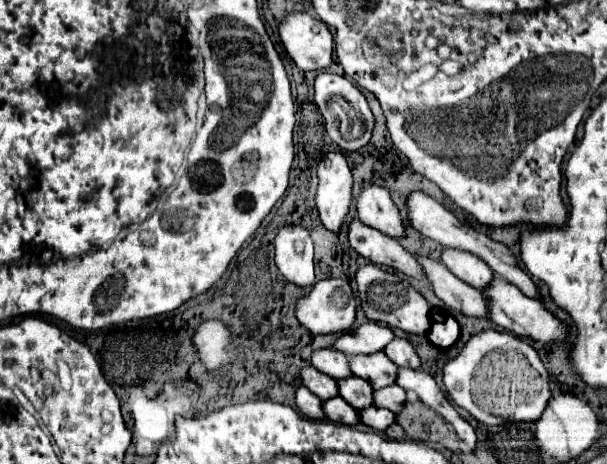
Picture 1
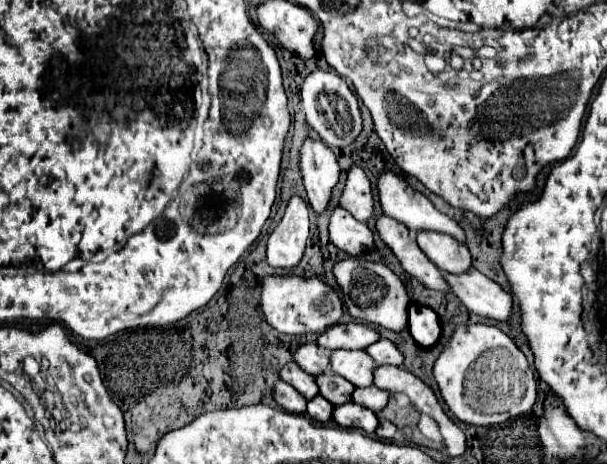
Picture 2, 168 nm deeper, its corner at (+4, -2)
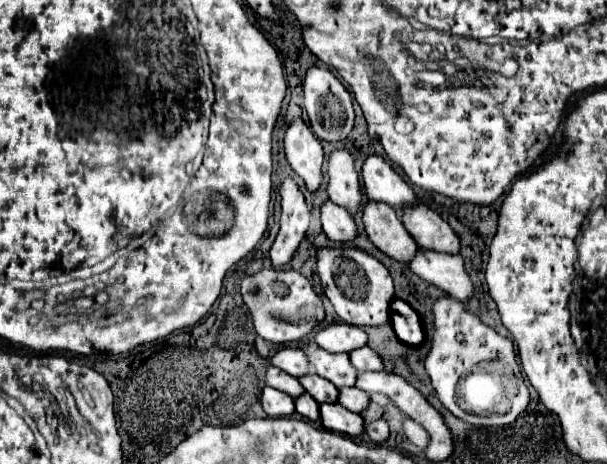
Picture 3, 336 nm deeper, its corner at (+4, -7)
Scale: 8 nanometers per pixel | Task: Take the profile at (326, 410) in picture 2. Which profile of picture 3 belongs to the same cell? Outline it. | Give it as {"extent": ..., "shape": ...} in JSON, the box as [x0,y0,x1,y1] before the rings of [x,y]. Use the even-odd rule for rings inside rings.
{"extent":[296,394,320,422],"shape":[[[308,394],[296,398],[296,412],[312,422],[320,420],[320,404],[316,404],[316,400],[312,400],[312,396]]]}

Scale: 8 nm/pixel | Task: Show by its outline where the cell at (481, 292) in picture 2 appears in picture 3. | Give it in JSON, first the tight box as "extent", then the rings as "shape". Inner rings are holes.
{"extent":[410,248,474,304],"shape":[[[418,248],[410,270],[462,304],[468,304],[474,298],[472,280],[464,270],[464,260],[458,254],[448,256],[442,252],[428,252]]]}

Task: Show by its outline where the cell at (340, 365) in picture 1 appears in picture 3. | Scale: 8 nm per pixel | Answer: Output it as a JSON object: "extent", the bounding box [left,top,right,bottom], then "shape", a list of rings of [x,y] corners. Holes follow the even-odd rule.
{"extent":[272,348,310,378],"shape":[[[284,348],[280,350],[274,358],[272,358],[272,364],[296,378],[304,376],[310,372],[310,364],[308,364],[308,356],[304,350],[300,348]]]}

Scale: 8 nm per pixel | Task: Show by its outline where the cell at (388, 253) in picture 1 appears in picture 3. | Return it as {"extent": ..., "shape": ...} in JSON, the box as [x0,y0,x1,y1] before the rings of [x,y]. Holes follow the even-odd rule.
{"extent":[322,200,358,244],"shape":[[[330,200],[322,206],[322,228],[328,240],[332,240],[334,244],[354,242],[358,238],[358,226],[354,218]]]}

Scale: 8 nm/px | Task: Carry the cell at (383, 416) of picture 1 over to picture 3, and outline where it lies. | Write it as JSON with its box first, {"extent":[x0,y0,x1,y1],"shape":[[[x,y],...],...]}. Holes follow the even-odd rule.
{"extent":[322,404,364,436],"shape":[[[322,404],[322,426],[346,436],[360,436],[364,432],[364,420],[356,412],[348,412],[342,404]]]}

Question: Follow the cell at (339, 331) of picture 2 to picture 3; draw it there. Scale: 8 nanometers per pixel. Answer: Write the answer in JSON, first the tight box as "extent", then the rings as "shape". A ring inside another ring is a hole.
{"extent":[316,324,366,352],"shape":[[[330,324],[316,334],[316,344],[326,352],[352,352],[366,346],[366,342],[366,332],[348,324]]]}

